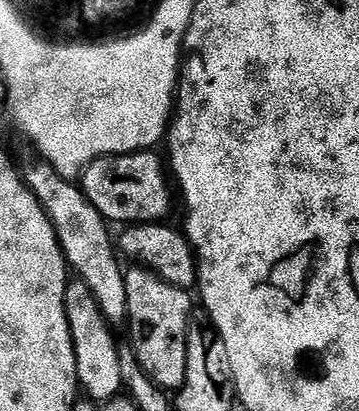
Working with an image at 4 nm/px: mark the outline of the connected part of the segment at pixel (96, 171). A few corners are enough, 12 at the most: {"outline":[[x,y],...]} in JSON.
{"outline":[[154,151],[97,157],[80,173],[110,223],[169,218],[172,185]]}

